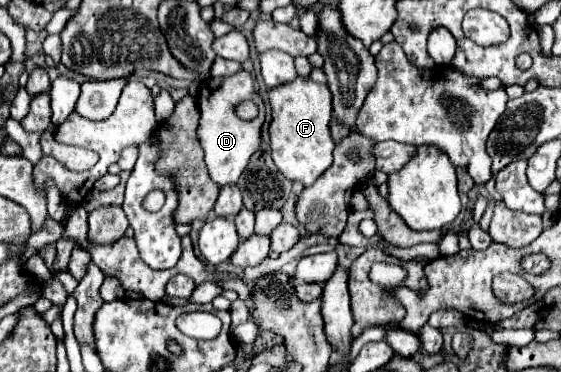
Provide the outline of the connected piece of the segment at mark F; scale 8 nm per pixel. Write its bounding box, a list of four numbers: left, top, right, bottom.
[270,77,334,185]

